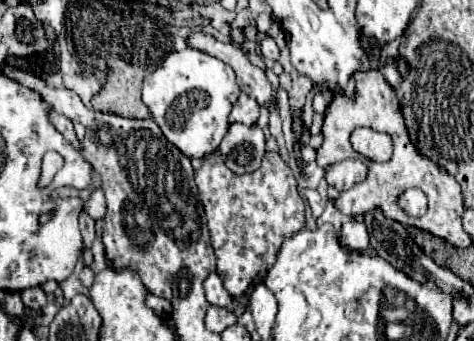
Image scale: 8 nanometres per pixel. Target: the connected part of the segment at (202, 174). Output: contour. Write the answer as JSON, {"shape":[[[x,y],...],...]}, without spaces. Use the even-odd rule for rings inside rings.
{"shape":[[[212,153],[212,155],[204,157],[202,167],[196,171],[196,187],[198,187],[198,195],[200,195],[200,201],[206,211],[210,243],[212,243],[216,259],[218,259],[218,275],[220,275],[220,279],[224,279],[226,291],[236,301],[252,285],[252,281],[258,273],[266,273],[274,265],[274,259],[276,259],[286,235],[290,237],[294,231],[300,231],[304,227],[304,207],[306,207],[304,199],[298,195],[294,173],[280,159],[278,153],[266,153],[266,157],[262,159],[262,167],[254,173],[244,173],[244,175],[232,173],[224,165],[222,157],[218,153]]]}

